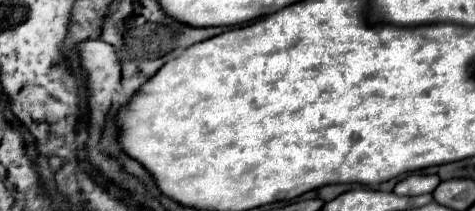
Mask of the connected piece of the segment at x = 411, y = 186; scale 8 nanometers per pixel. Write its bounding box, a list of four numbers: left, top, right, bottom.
[393,173,441,195]

